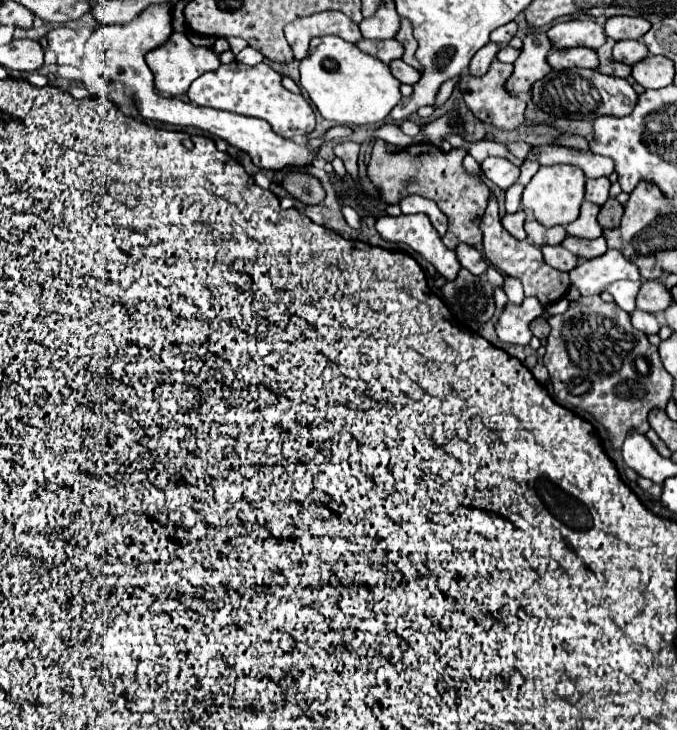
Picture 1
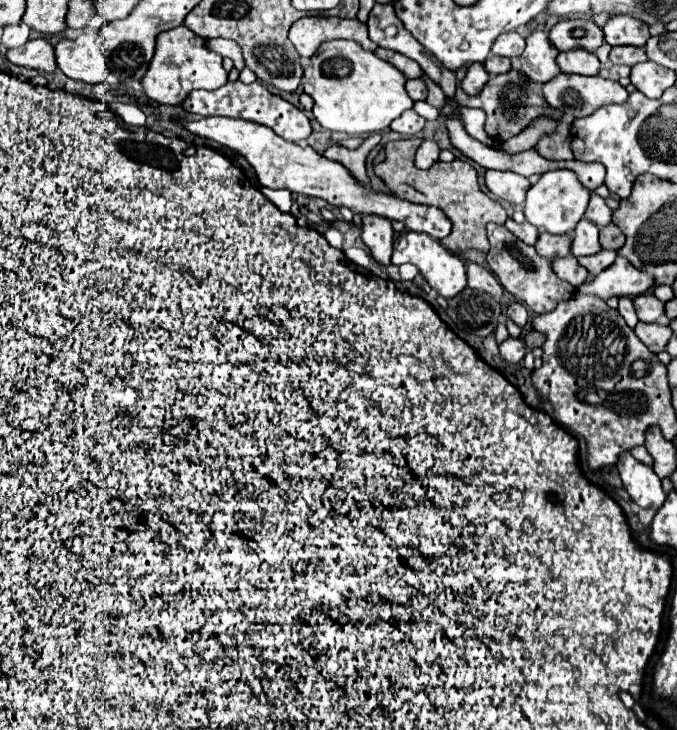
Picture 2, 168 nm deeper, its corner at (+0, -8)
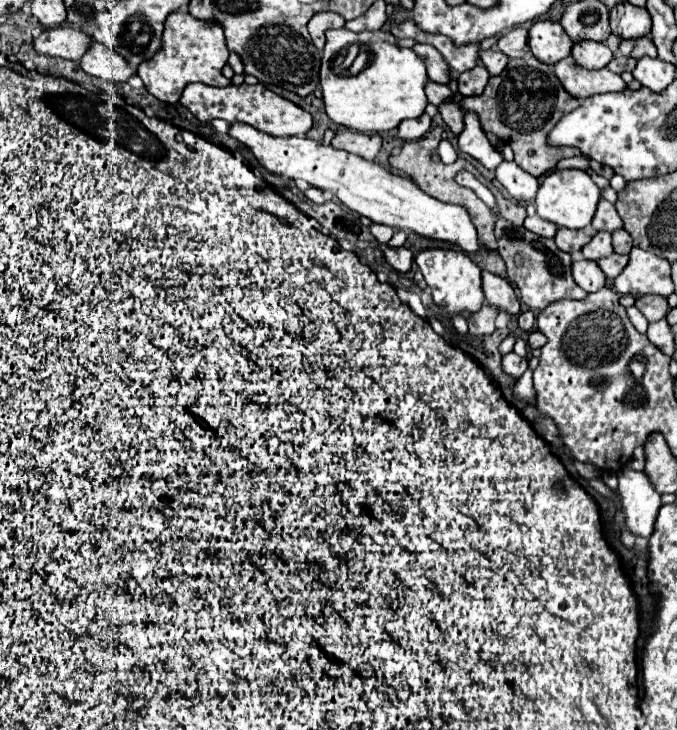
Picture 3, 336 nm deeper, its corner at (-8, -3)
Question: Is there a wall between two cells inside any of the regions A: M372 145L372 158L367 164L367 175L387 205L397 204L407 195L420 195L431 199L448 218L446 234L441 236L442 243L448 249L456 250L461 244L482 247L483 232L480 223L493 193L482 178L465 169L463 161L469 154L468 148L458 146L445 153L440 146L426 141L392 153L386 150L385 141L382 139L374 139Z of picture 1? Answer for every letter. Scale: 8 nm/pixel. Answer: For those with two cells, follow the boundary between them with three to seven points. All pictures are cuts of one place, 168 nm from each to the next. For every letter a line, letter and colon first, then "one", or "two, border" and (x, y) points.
A: one

